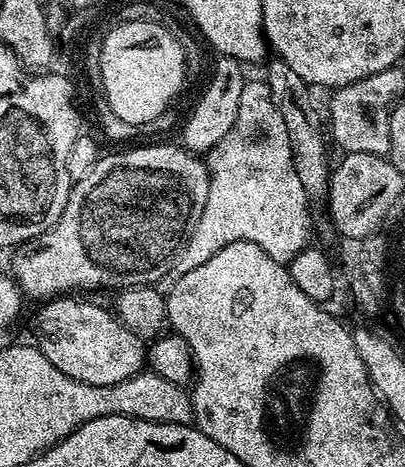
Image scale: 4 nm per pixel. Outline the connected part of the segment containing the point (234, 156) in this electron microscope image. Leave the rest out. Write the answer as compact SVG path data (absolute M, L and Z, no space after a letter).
M244 80L237 119L229 135L206 154L205 164L211 174L207 202L169 270L172 278L201 267L234 241L257 243L273 260L284 263L308 248L307 240L313 237L313 213L307 210L305 187L301 187L293 167L289 131L285 131L266 80Z

